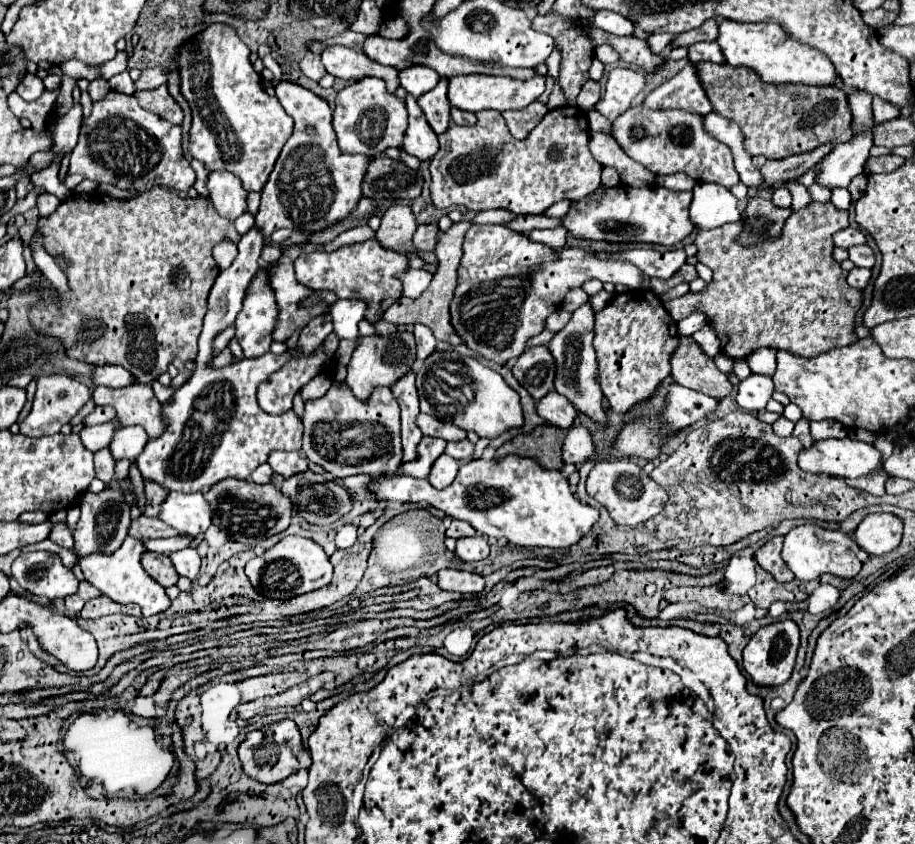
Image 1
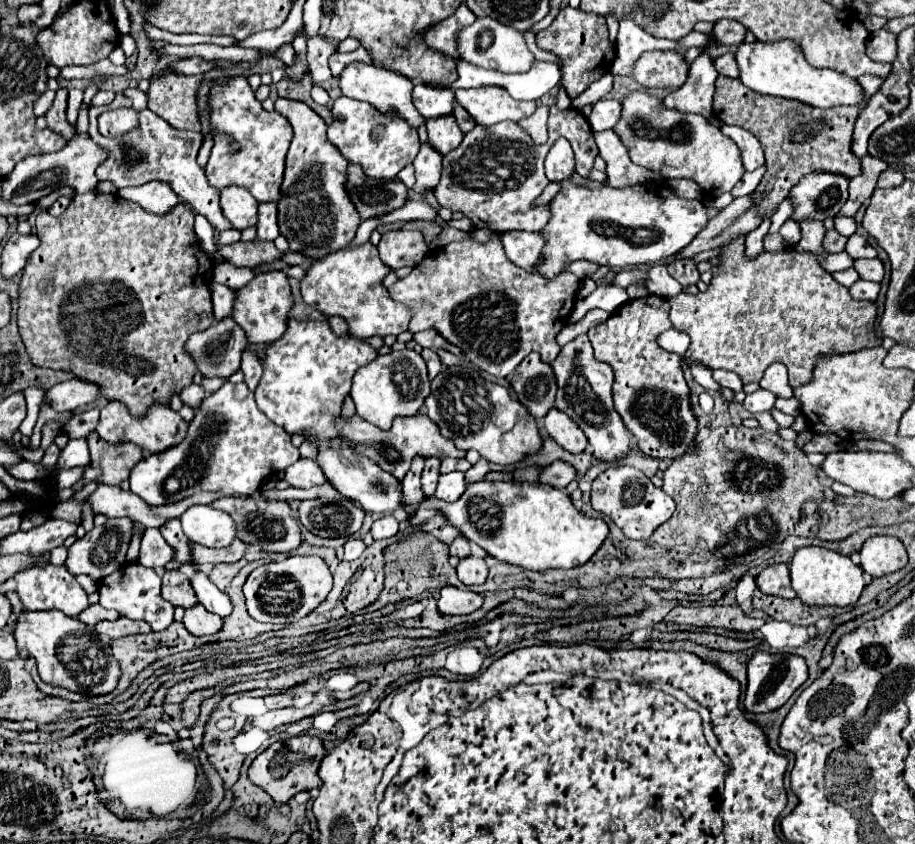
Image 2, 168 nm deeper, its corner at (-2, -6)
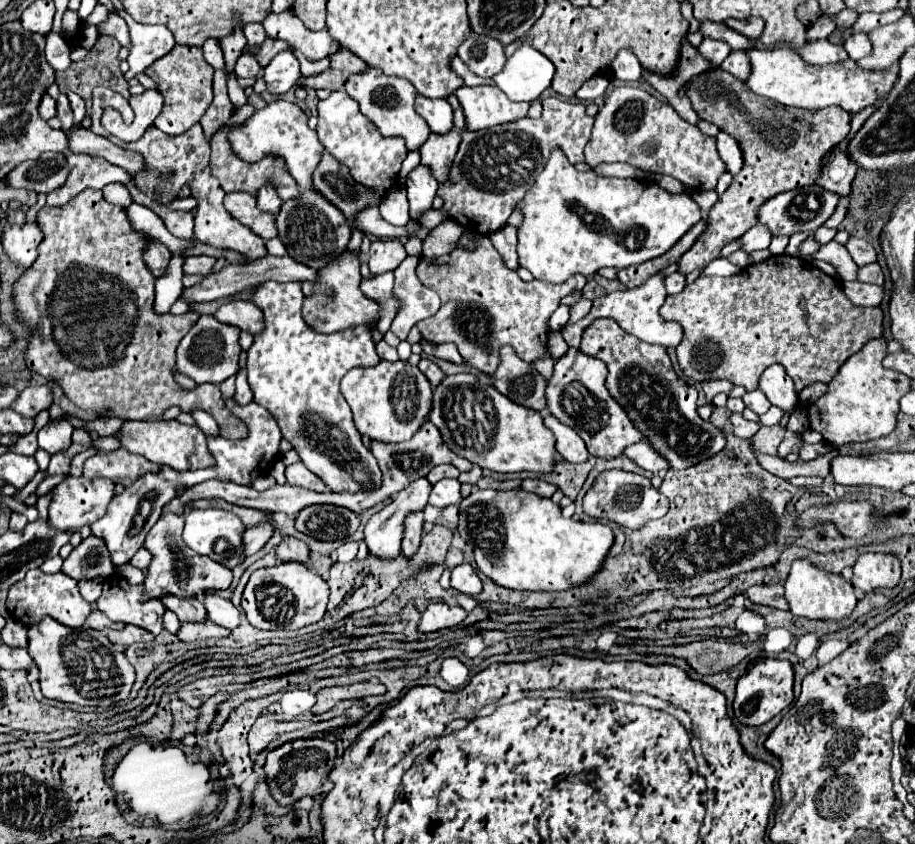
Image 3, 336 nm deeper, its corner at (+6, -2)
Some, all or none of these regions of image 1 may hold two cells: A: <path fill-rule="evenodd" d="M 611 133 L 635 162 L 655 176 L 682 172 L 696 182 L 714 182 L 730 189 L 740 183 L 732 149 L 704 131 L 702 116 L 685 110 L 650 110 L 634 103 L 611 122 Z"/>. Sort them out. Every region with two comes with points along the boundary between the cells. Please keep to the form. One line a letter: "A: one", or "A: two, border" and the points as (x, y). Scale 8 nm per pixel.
A: one

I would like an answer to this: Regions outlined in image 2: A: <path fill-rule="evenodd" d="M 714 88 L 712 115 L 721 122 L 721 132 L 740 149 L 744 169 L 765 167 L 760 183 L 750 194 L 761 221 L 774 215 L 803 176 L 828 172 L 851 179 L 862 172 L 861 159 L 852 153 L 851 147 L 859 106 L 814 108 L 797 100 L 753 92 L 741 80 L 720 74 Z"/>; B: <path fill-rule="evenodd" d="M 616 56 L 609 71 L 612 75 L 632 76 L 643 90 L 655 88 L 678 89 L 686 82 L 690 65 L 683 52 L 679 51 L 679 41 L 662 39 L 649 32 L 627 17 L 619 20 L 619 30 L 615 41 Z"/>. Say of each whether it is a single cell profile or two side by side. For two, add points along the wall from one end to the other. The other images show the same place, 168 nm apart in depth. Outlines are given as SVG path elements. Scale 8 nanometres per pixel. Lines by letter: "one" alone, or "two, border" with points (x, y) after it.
A: two, border (722, 124), (738, 125), (749, 131), (761, 145), (765, 166)
B: two, border (677, 50), (671, 48), (644, 52), (634, 63), (631, 75)

